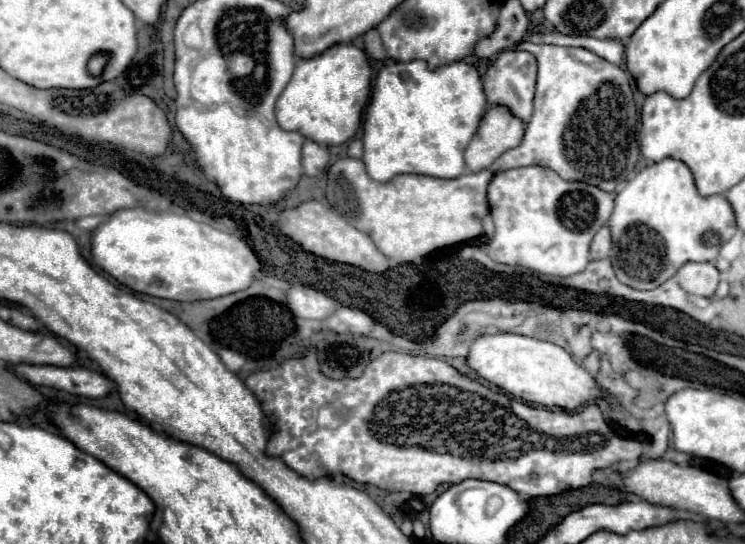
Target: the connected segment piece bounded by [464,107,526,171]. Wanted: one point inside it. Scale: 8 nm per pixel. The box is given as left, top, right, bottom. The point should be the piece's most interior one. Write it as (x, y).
(500, 130)

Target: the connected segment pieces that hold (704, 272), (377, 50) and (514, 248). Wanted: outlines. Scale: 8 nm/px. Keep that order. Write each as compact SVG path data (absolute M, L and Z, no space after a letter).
M684 263L678 271L680 287L694 297L710 297L716 291L720 273L714 263Z
M370 29L362 35L364 39L364 49L366 53L372 57L372 59L386 59L386 51L384 51L384 45L382 45L382 39L378 35L376 29Z
M518 167L500 171L488 185L490 215L496 225L494 239L490 241L490 257L506 265L522 265L536 273L568 277L586 269L590 261L590 243L596 231L610 219L614 199L598 187L580 181L564 181L560 175L546 167Z

